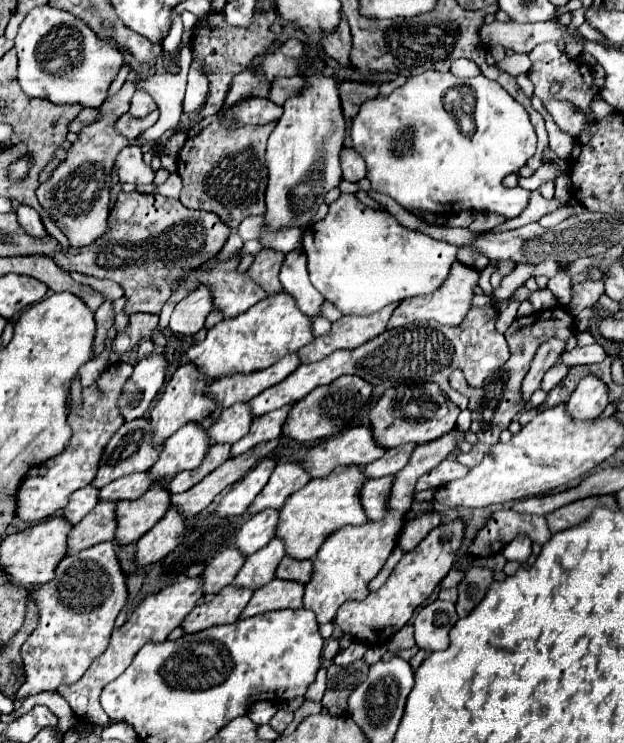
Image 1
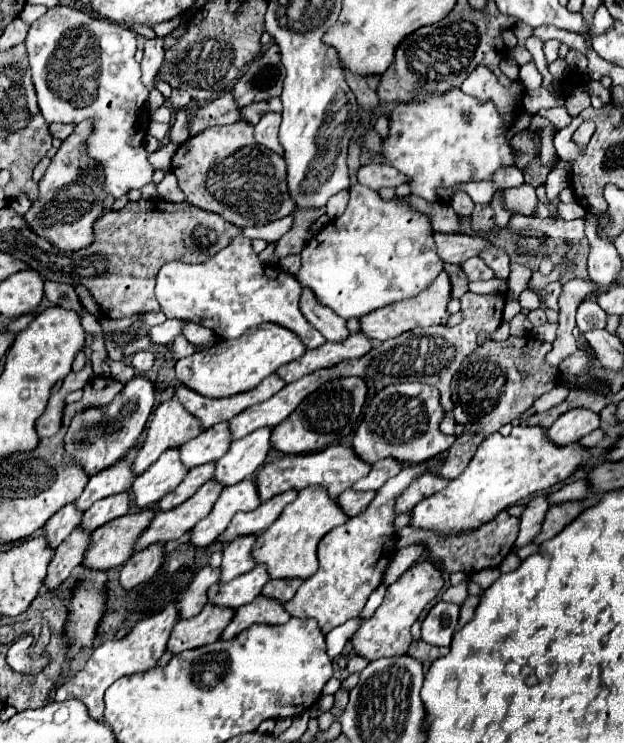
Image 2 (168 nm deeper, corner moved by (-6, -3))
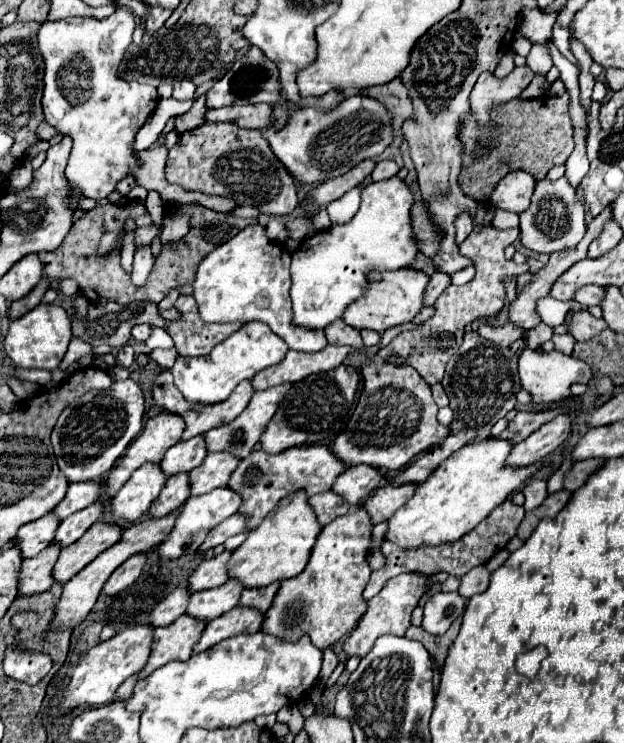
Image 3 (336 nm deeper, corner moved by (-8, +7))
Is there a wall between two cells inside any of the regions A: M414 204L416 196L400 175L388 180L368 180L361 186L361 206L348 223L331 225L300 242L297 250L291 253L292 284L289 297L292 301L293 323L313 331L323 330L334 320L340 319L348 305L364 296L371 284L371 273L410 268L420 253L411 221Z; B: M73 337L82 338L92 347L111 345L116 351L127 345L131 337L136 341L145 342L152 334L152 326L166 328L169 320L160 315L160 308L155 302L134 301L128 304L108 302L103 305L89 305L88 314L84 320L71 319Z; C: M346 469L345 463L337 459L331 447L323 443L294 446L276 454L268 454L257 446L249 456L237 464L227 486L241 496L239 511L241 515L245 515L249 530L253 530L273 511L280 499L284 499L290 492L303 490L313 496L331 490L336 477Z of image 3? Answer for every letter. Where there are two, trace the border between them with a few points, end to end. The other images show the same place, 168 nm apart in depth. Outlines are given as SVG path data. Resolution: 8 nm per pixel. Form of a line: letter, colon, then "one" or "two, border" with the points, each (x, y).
A: one
B: two, border (151, 326), (146, 322), (139, 323), (130, 331), (131, 336)
C: one

